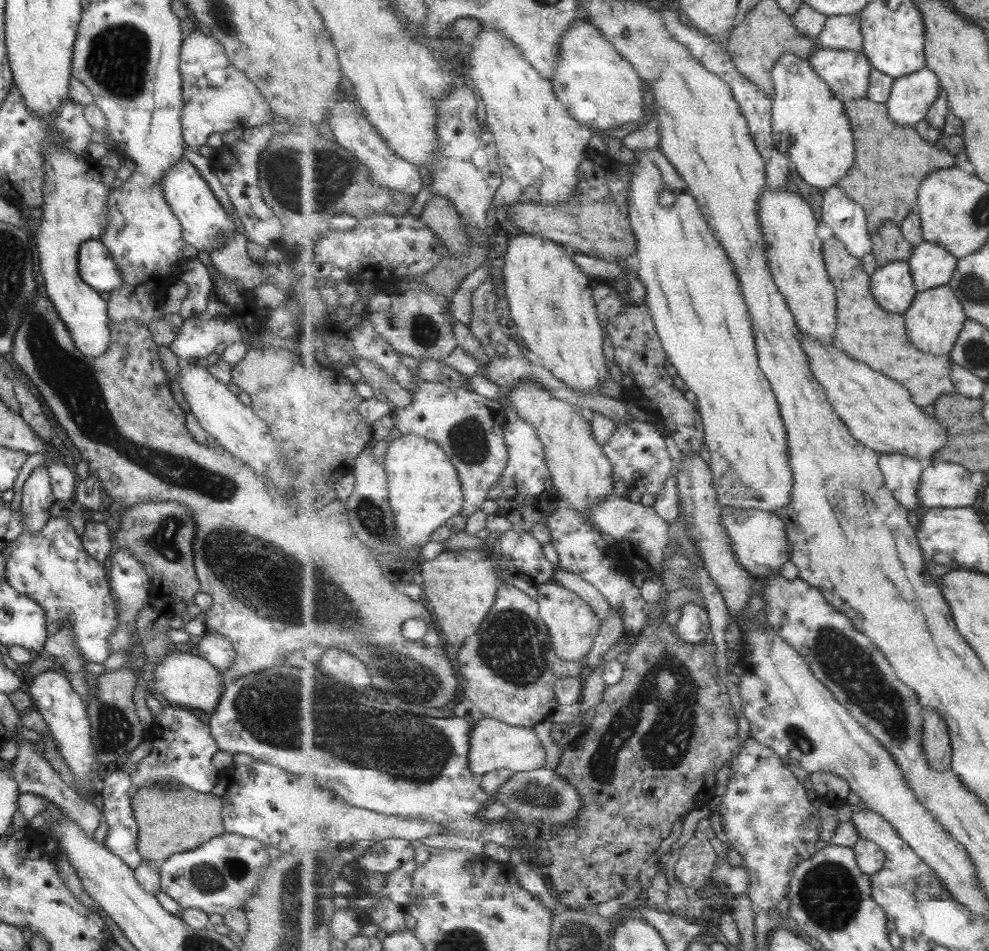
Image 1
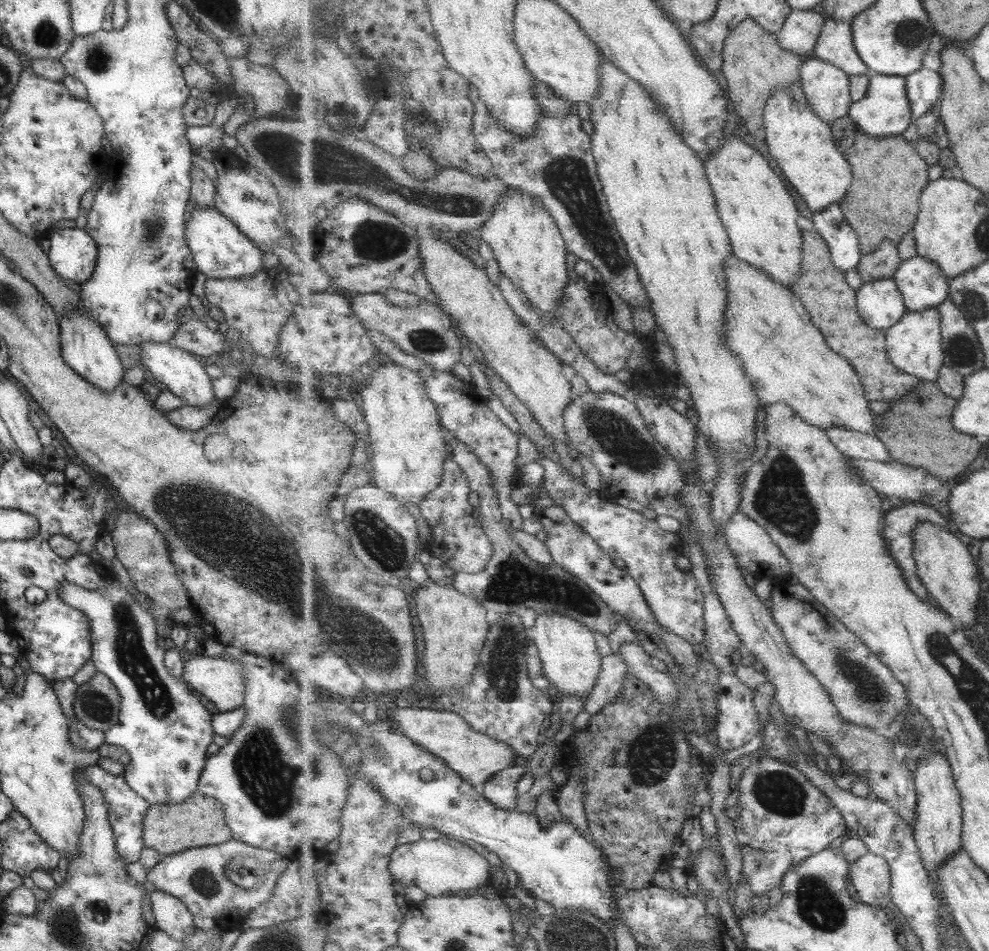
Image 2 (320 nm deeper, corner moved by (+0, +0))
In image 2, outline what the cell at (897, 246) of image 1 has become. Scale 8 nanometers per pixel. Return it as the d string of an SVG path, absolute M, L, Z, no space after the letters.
M887 242L885 246L881 246L875 252L863 254L857 268L863 282L894 277L903 262L902 258L899 258L899 251L893 242Z

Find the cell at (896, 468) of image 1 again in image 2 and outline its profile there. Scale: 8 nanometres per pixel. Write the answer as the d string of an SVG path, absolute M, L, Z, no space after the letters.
M837 425L828 428L827 433L833 444L846 456L881 462L894 460L888 446L876 435L855 432Z

